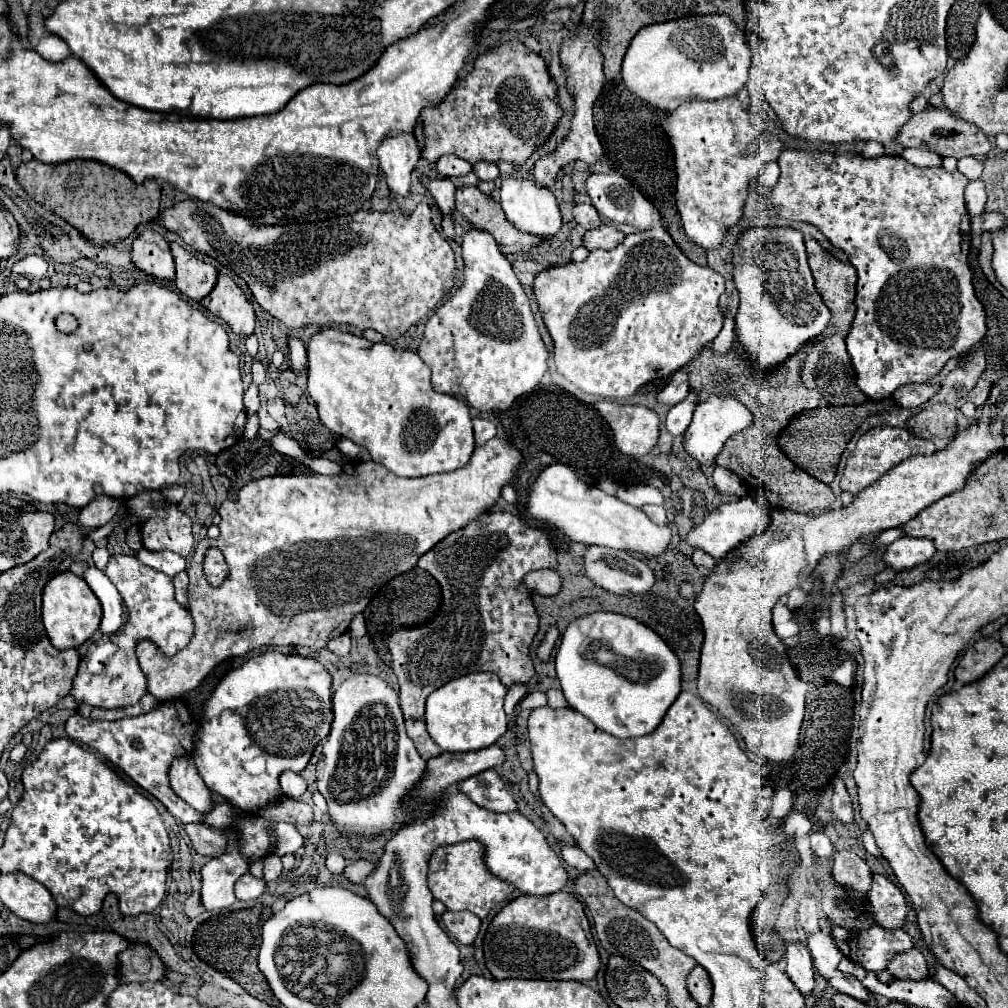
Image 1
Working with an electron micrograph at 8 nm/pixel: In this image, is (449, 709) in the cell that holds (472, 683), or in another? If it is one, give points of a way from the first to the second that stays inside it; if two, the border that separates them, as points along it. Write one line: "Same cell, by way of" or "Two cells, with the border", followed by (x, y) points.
Same cell, by way of (461, 694)

